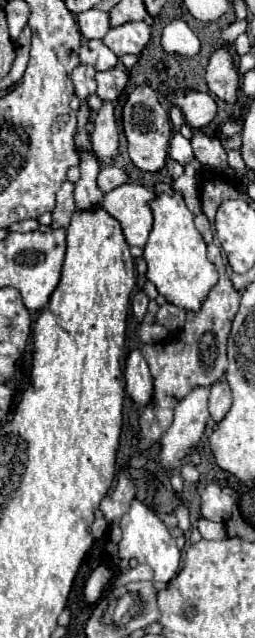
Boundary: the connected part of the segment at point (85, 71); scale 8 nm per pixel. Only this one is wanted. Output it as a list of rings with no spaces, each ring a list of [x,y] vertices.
[[[79,65],[73,71],[73,85],[75,85],[75,95],[81,99],[81,103],[85,105],[85,97],[95,93],[97,85],[95,85],[95,69],[89,65]]]

